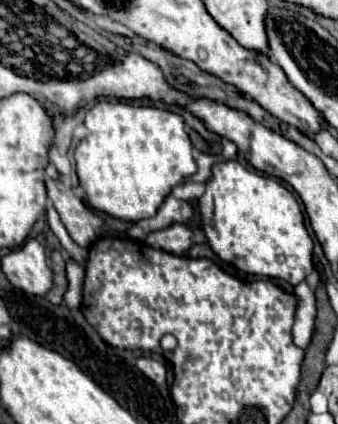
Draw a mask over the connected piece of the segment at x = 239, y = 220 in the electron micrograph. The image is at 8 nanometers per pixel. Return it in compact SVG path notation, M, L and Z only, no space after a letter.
M222 161L212 165L212 177L206 183L204 195L198 199L198 213L202 229L210 249L226 263L236 269L260 277L284 279L292 285L298 285L312 271L312 239L304 227L304 217L294 195L276 179L270 179L262 173L248 171L238 161Z

